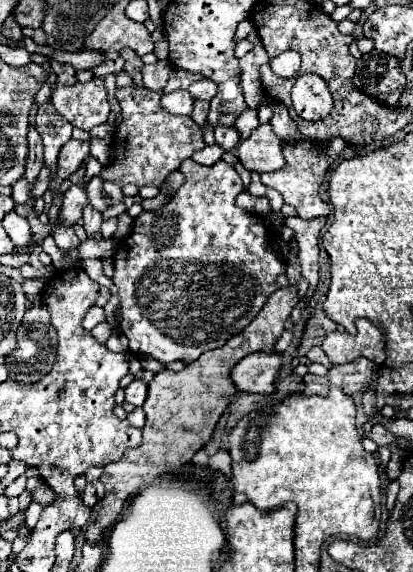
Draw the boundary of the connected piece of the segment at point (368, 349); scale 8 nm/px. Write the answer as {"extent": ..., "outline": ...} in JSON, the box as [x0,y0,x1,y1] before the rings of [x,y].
{"extent":[323,319,385,365],"outline":[[[359,319],[357,335],[349,335],[347,331],[333,331],[323,341],[323,351],[327,353],[329,361],[339,365],[353,361],[355,357],[369,357],[377,365],[385,361],[385,339],[377,325],[367,319]]]}

